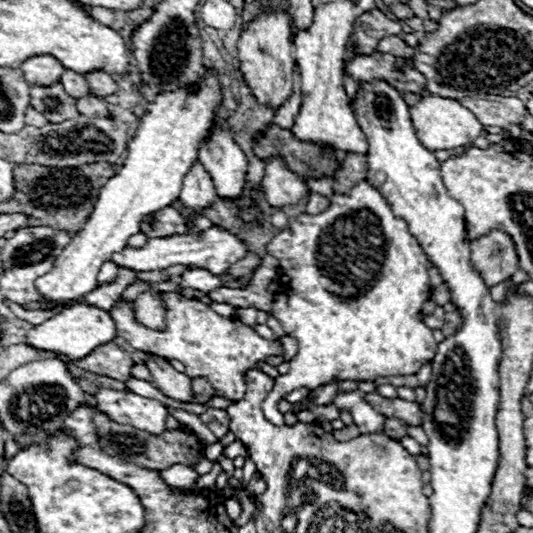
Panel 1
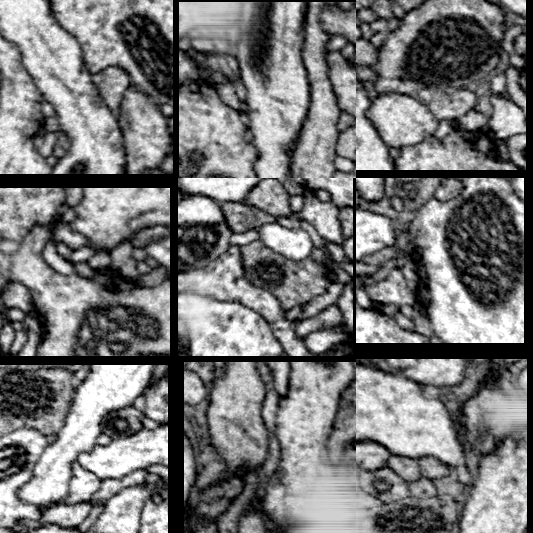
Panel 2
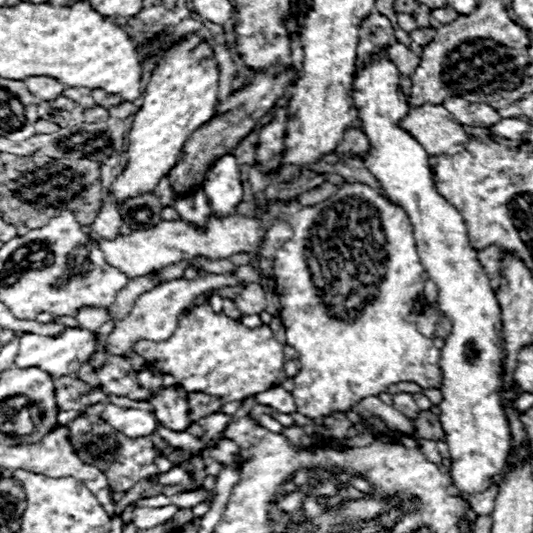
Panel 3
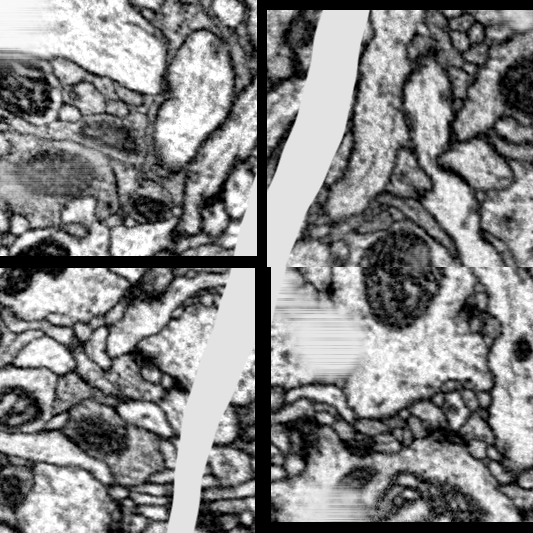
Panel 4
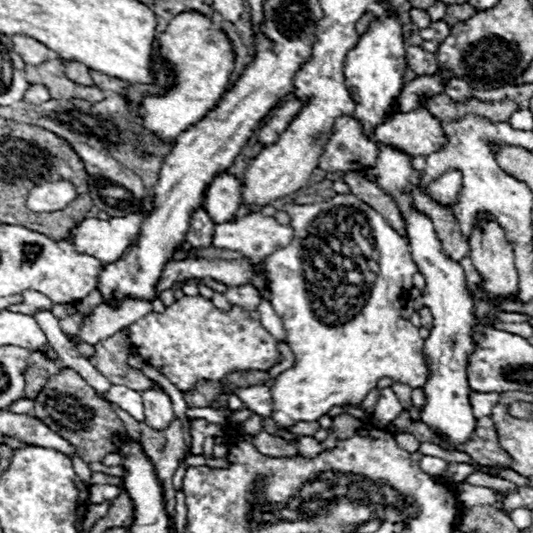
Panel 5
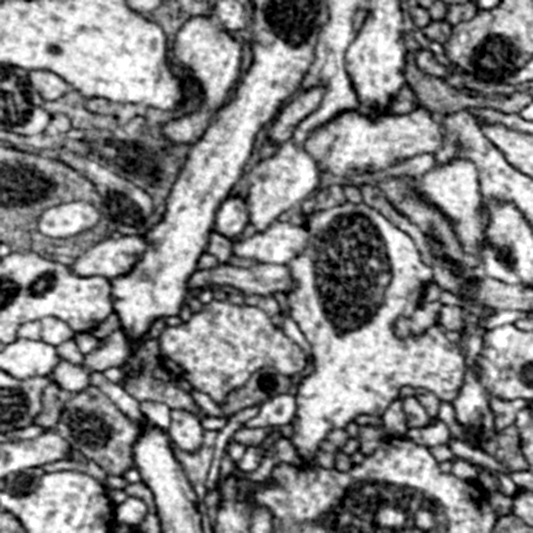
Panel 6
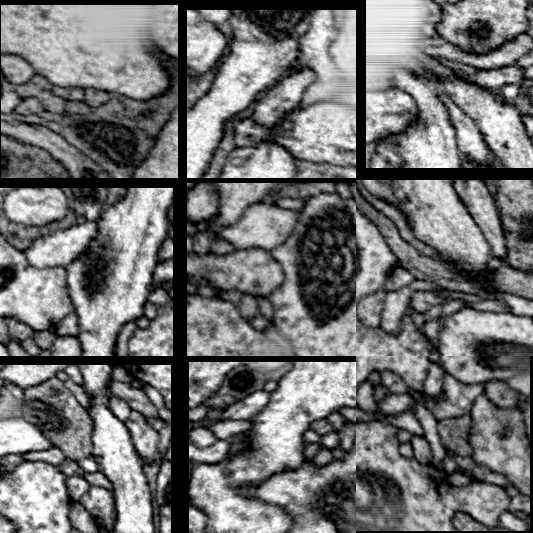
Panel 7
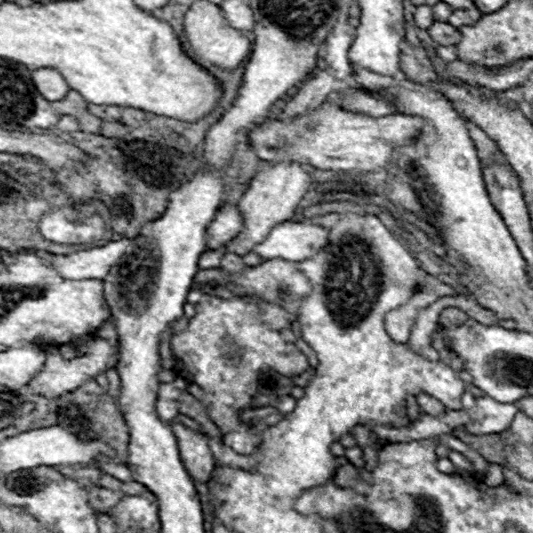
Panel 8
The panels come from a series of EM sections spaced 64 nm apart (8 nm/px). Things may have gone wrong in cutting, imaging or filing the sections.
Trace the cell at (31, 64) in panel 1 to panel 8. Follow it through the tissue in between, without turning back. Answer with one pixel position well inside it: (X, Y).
(52, 86)

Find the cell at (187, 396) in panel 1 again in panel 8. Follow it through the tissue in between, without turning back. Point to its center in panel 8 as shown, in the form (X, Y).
(195, 452)

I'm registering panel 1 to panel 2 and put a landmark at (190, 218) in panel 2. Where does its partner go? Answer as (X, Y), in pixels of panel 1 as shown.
(32, 378)

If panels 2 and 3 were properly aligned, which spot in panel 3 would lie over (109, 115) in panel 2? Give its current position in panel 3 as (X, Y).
(490, 299)

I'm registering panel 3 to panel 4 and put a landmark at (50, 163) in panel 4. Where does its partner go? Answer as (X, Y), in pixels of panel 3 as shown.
(33, 176)

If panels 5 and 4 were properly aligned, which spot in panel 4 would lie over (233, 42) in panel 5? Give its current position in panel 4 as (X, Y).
(239, 47)

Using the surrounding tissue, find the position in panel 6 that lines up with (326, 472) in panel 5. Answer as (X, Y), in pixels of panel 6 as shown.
(357, 479)

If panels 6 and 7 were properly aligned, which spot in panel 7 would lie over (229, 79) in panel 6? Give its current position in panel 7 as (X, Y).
(206, 72)

